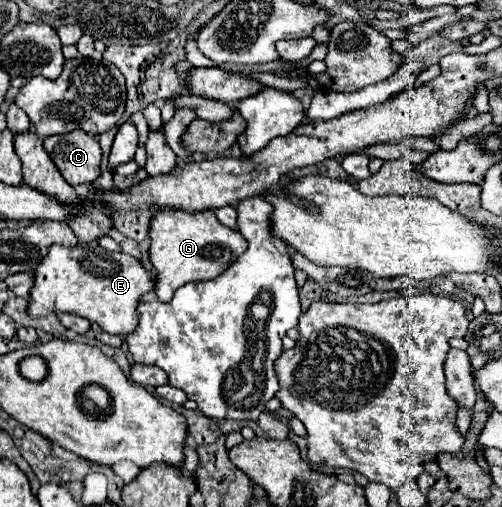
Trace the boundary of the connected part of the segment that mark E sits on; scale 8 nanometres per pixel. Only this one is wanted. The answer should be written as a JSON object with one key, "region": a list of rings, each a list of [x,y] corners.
{"region":[[[52,244],[48,254],[32,272],[32,288],[28,296],[28,316],[40,318],[48,314],[76,314],[96,322],[104,332],[126,336],[136,324],[136,306],[142,296],[154,288],[154,274],[144,270],[142,264],[124,252],[108,252],[104,248],[64,248]]]}

